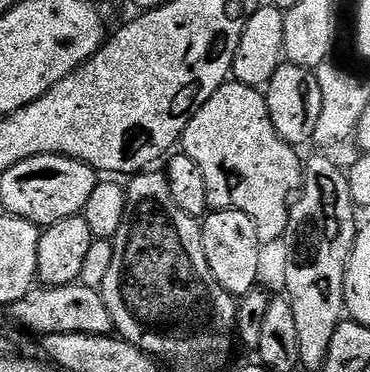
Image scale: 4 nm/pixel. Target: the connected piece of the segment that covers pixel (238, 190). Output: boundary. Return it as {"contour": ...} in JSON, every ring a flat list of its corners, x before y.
{"contour":[[226,82,222,88,215,90,215,94,211,94,211,98,207,98,207,102,203,102,201,109,193,115,191,122,187,126,187,130,181,136,179,144,183,149,184,155,189,156,191,162,199,165,199,171,202,172,203,179,207,181,207,202,210,209,218,212,222,212,223,210,239,210,243,214,247,214,247,218,251,218,251,222,255,222,255,230,259,234,262,245,269,246,269,244,275,243,276,240,278,243,284,237,287,230,287,222,289,221,290,203,301,190,303,160,297,157,298,149,294,145,288,144,275,130,275,126,271,122,271,114,267,110,264,91,252,88,246,84]]}

